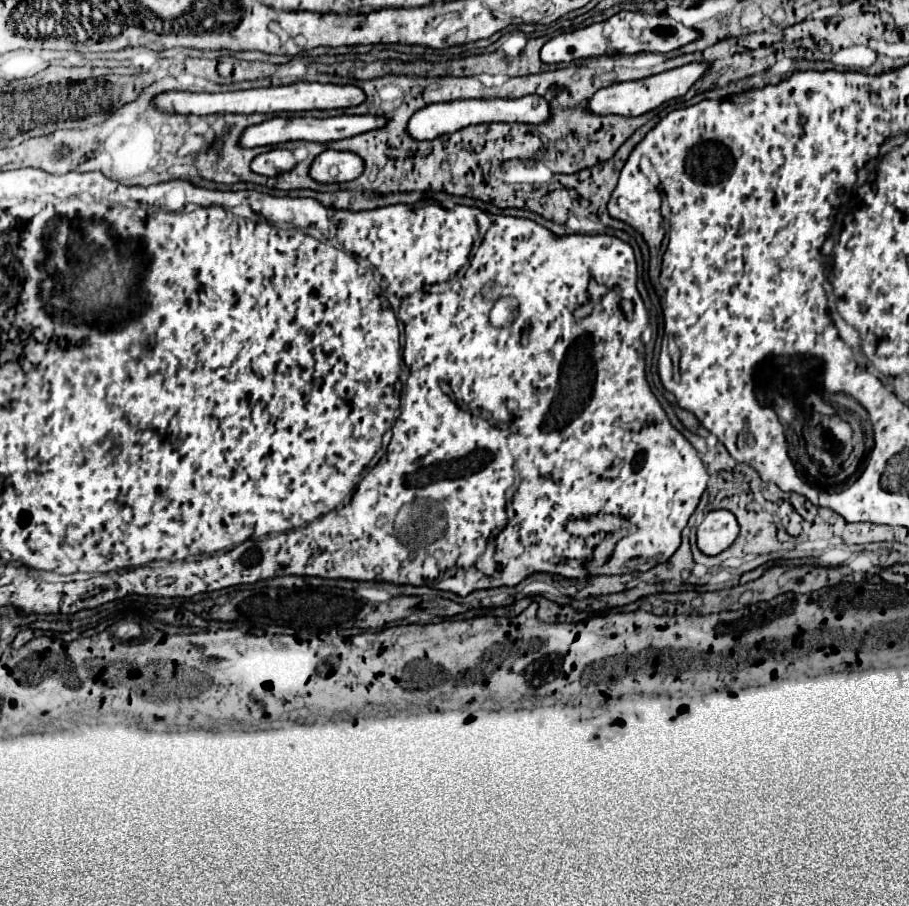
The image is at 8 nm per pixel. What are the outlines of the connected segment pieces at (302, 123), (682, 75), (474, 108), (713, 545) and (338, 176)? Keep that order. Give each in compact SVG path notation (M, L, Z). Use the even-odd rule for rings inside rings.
M339 115L339 117L329 117L329 119L313 119L313 117L273 117L269 121L257 123L247 127L241 137L239 137L239 147L261 147L261 145L279 145L285 141L337 141L337 139L347 139L353 135L359 135L363 131L371 131L377 127L383 127L385 119L383 117L371 117L371 115L359 115L359 117L349 117L349 115Z
M689 63L677 69L669 69L639 81L627 81L627 83L615 83L609 85L605 89L599 89L587 103L587 111L595 113L595 115L625 115L625 117L635 117L635 115L643 115L655 107L659 107L663 101L675 99L675 97L683 97L691 85L703 75L703 71L707 69L705 63Z
M527 95L519 99L457 99L447 103L433 103L417 113L411 115L407 123L407 135L411 135L417 141L433 141L441 135L455 133L459 129L465 129L469 125L477 123L493 123L493 121L505 121L505 123L545 123L551 119L551 101L539 95Z
M719 509L705 515L697 527L697 545L705 555L719 555L729 549L739 535L737 519L731 511Z
M327 149L319 153L309 169L311 179L317 183L343 183L353 181L363 173L363 159L349 151Z

